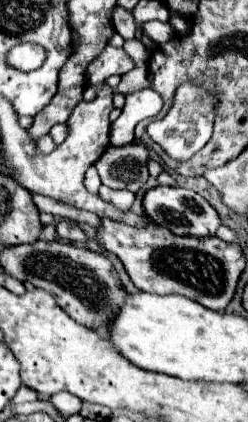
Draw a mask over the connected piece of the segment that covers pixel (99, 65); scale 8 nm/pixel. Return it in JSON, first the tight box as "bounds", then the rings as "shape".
{"bounds":[86,44,134,84],"shape":[[[110,44],[104,48],[104,52],[88,66],[86,70],[86,78],[90,84],[94,82],[102,82],[106,80],[108,76],[112,74],[126,74],[128,70],[134,68],[134,62],[132,58],[124,52],[124,50],[118,50],[118,48],[112,48]]]}

